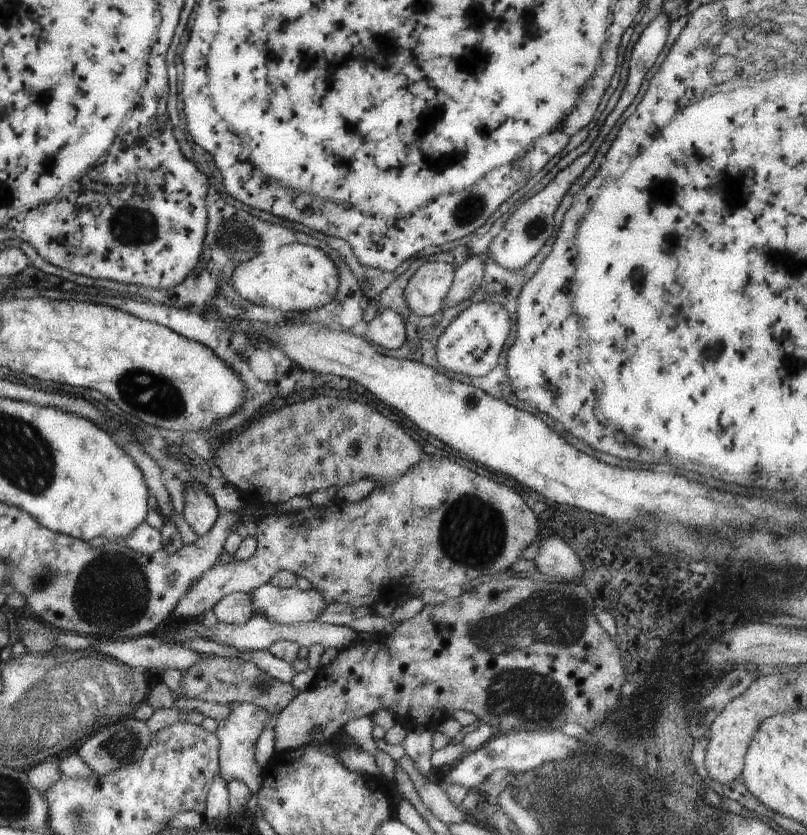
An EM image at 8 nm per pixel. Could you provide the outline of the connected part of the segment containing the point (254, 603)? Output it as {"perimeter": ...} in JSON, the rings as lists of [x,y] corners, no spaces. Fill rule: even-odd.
{"perimeter":[[[265,582],[253,588],[248,596],[252,612],[275,624],[316,621],[321,610],[328,606],[312,587],[309,590],[299,590],[296,586],[279,589],[279,586]]]}

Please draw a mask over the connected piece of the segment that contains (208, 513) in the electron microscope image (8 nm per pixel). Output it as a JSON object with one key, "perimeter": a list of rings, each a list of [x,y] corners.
{"perimeter":[[[185,476],[182,477],[184,477],[184,481],[189,481],[189,486],[185,488],[185,494],[183,494],[182,516],[189,524],[193,534],[197,538],[201,538],[201,536],[205,536],[211,530],[211,526],[217,520],[218,511],[216,504],[211,496],[205,494],[199,488],[199,483],[191,481]]]}

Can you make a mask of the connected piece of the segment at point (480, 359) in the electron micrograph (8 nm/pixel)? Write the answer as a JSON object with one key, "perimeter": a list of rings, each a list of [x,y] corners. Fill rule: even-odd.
{"perimeter":[[[485,301],[470,304],[459,312],[437,337],[436,361],[445,373],[468,378],[485,376],[497,364],[507,332],[509,332],[509,316],[500,304]]]}

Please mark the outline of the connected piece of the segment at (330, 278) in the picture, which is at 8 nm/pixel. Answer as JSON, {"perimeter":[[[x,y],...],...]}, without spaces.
{"perimeter":[[[301,244],[257,253],[231,273],[232,287],[248,303],[280,311],[312,311],[327,304],[336,293],[338,272],[325,252]]]}

